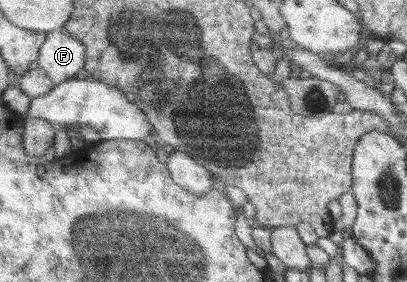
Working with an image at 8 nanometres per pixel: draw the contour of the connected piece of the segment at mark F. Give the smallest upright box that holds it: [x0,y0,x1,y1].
[34,29,88,84]

